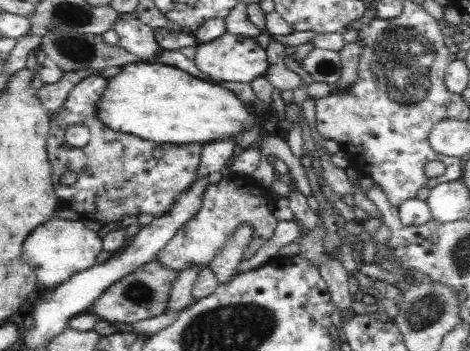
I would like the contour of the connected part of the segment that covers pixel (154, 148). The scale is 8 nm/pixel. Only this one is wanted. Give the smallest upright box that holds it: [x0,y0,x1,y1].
[47,75,203,221]

